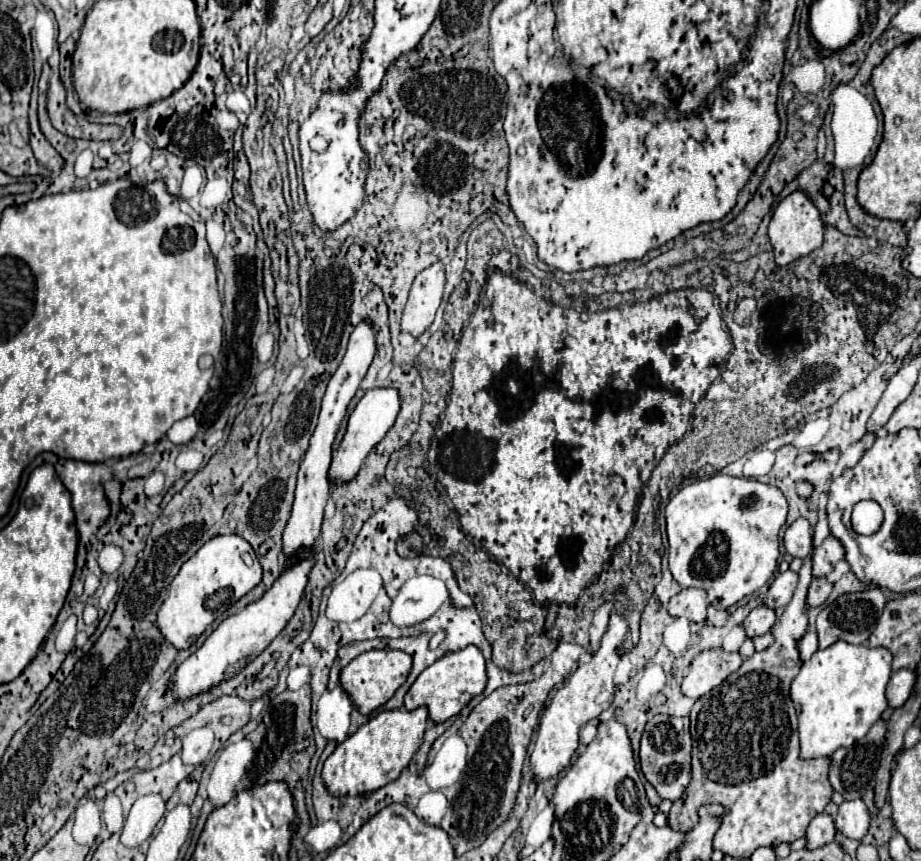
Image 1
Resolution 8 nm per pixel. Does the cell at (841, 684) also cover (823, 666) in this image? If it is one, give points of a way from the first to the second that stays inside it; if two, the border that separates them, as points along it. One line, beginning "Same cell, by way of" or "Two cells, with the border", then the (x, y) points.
Same cell, by way of (833, 677)

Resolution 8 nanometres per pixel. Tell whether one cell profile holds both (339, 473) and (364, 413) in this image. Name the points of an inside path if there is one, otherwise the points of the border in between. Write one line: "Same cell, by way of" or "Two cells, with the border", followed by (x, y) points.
Same cell, by way of (353, 457)

